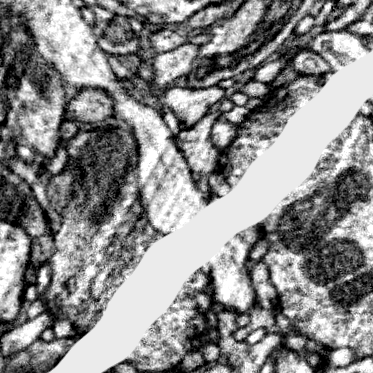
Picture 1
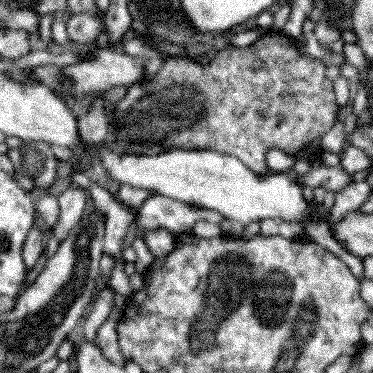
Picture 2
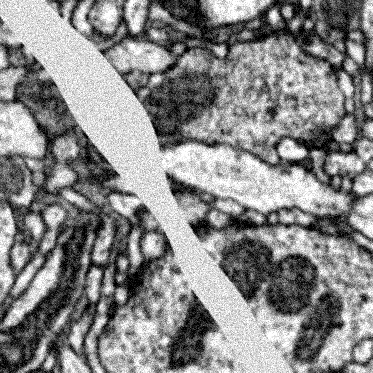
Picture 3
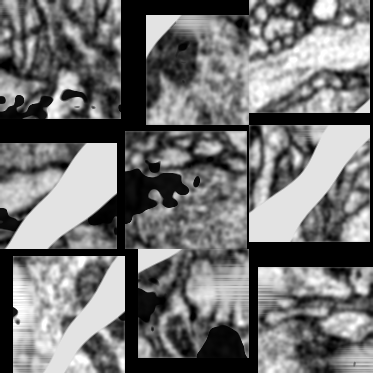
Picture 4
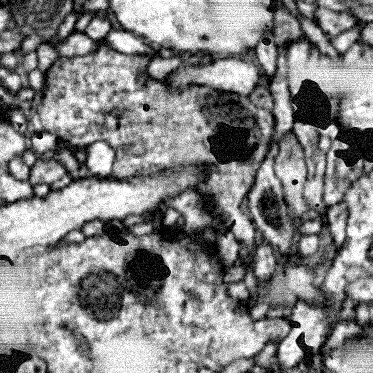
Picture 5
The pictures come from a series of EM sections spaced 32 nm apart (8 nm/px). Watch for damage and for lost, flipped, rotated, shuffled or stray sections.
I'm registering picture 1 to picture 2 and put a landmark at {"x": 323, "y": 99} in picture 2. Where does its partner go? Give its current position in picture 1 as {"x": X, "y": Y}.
{"x": 151, "y": 358}

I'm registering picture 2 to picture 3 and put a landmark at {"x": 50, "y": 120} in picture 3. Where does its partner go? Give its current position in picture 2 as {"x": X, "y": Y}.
{"x": 74, "y": 104}

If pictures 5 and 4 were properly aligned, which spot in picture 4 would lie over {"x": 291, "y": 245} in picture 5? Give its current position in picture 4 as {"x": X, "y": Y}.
{"x": 57, "y": 5}

